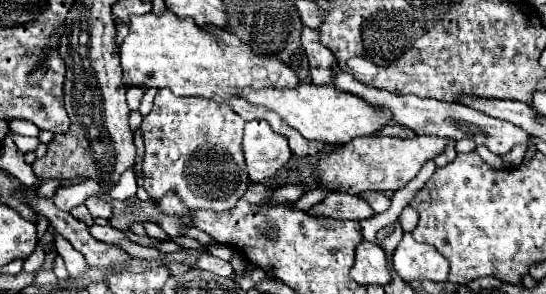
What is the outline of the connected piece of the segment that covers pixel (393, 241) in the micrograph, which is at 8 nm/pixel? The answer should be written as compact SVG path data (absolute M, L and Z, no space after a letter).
M396 221L396 223L394 223L394 233L384 241L384 251L386 251L386 255L388 255L388 261L392 259L392 251L394 251L396 245L400 243L402 235L404 235L404 231L402 231L402 227L400 227L400 221Z

